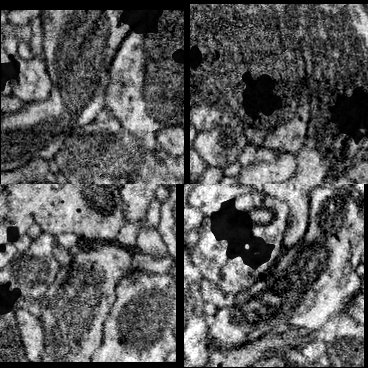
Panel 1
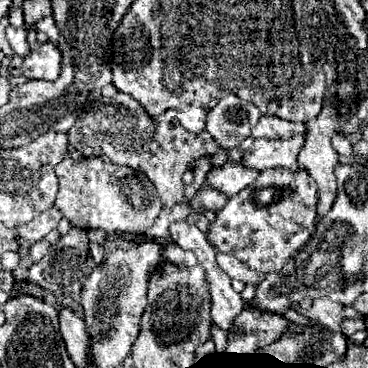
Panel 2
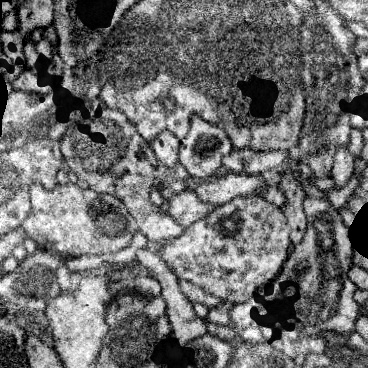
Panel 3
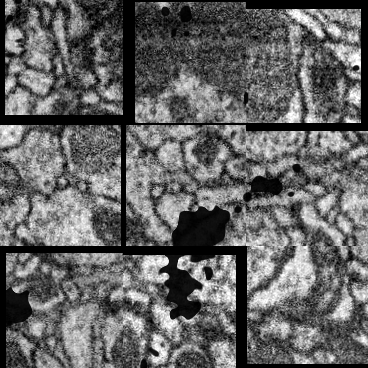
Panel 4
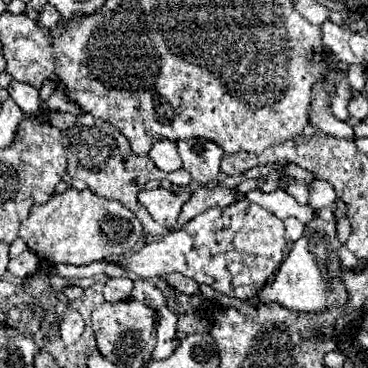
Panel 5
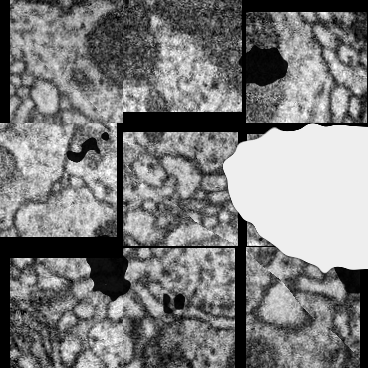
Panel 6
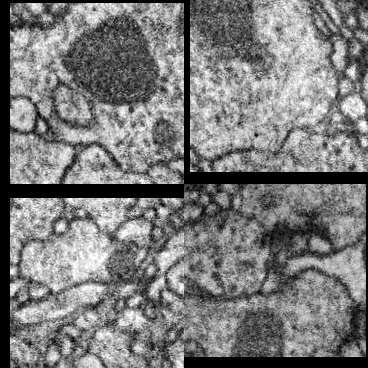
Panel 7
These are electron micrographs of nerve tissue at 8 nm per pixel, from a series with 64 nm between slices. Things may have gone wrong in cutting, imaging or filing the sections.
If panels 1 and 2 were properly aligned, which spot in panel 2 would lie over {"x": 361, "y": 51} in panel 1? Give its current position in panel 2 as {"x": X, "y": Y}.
{"x": 349, "y": 26}

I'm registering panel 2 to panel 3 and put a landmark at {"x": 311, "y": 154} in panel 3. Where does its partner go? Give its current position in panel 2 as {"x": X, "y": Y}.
{"x": 338, "y": 121}

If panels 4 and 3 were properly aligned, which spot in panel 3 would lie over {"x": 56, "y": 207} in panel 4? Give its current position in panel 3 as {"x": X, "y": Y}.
{"x": 58, "y": 205}

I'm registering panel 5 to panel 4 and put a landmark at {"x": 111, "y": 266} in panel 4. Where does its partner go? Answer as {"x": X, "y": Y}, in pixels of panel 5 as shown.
{"x": 105, "y": 260}

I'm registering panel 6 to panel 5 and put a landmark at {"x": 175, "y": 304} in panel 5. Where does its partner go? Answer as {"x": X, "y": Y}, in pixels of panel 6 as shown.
{"x": 156, "y": 320}

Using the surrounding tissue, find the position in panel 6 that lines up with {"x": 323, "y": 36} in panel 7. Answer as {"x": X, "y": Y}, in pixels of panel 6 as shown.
{"x": 331, "y": 67}

